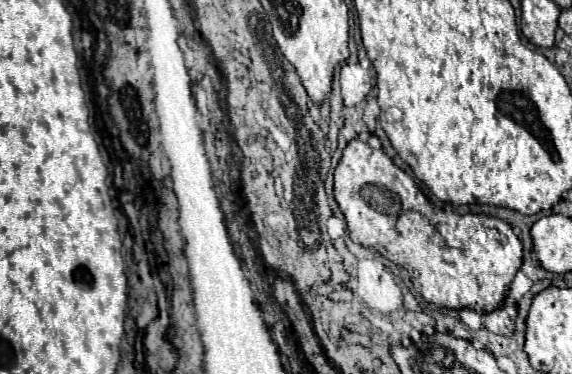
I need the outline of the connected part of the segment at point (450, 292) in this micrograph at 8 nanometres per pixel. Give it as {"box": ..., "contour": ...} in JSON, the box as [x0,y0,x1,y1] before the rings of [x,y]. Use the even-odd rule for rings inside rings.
{"box":[334,139,522,313],"contour":[[[354,139],[344,147],[340,163],[334,169],[334,197],[346,217],[350,239],[404,267],[416,285],[414,289],[432,305],[448,309],[472,307],[480,313],[494,311],[508,295],[514,273],[522,265],[522,243],[506,221],[492,215],[460,215],[444,209],[438,213],[408,173],[398,169],[382,149],[372,149],[364,141]]]}

